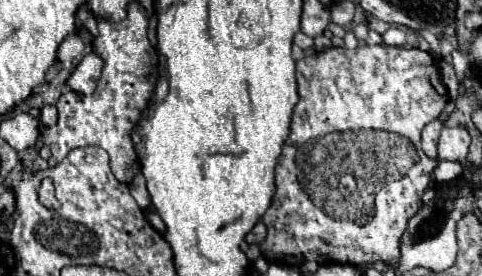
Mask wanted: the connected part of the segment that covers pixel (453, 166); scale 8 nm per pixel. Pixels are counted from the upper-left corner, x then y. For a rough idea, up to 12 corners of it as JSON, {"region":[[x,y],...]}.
{"region":[[439,162],[433,180],[445,183],[461,176],[459,162]]}

